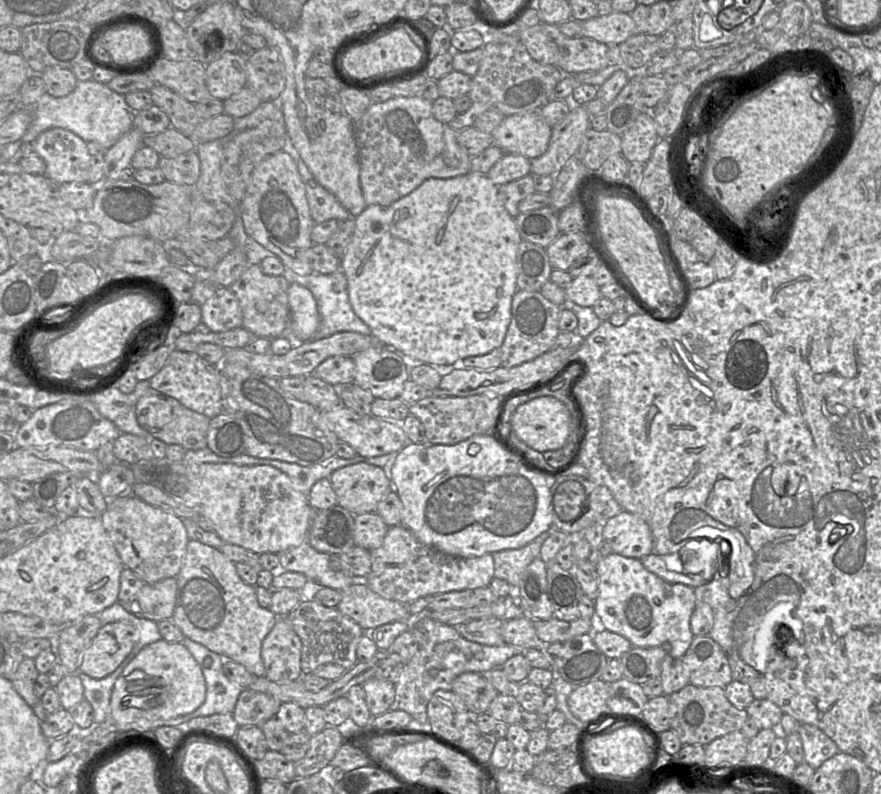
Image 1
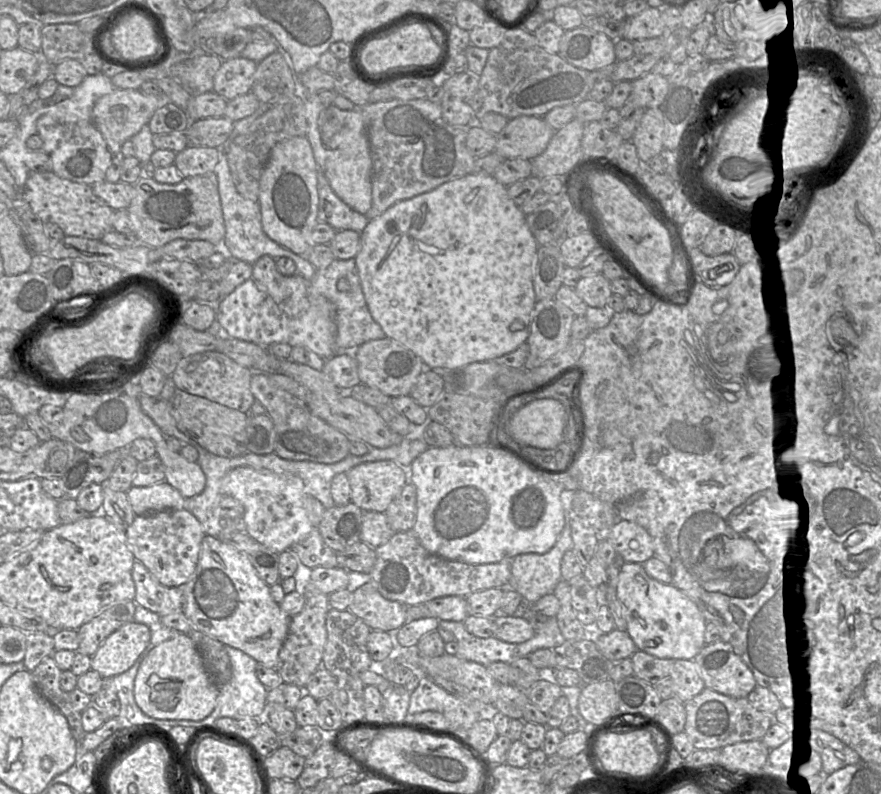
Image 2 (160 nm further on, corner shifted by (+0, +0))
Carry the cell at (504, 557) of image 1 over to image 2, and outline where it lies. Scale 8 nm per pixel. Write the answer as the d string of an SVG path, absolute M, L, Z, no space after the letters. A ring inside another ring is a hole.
M565 514L565 526L548 552L520 554L510 561L511 578L508 587L518 592L525 603L534 603L545 595L553 594L562 580L563 555L572 549L570 517Z

